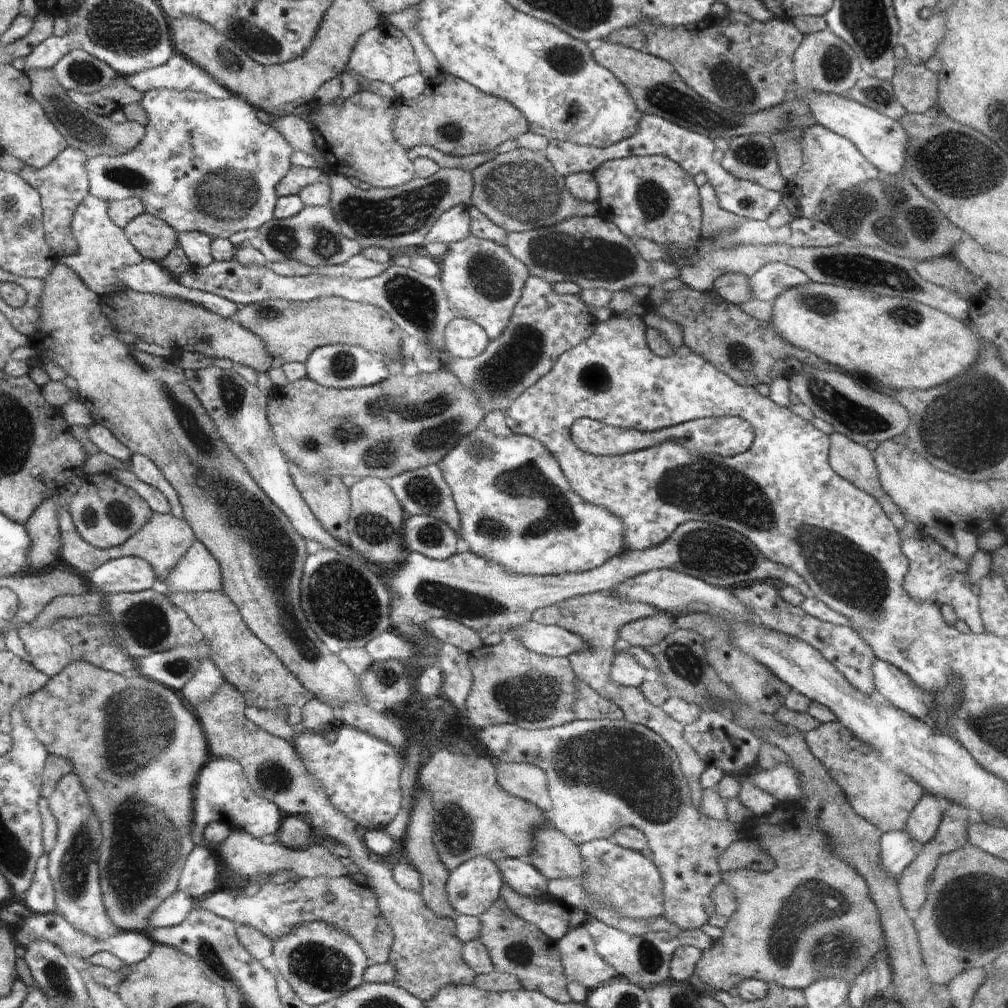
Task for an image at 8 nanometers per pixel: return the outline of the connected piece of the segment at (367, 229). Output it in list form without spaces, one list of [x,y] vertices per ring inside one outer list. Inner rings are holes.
[[[440,167],[438,172],[425,179],[414,176],[397,187],[372,187],[370,190],[354,186],[344,174],[330,171],[327,178],[331,188],[329,205],[340,232],[359,242],[363,249],[378,247],[392,252],[424,245],[426,234],[443,212],[453,206],[471,206],[473,176],[462,169]]]

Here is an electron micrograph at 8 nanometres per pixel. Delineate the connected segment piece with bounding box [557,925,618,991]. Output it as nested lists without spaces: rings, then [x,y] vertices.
[[[584,925],[570,929],[558,942],[559,955],[568,982],[576,981],[589,991],[614,981],[617,972],[594,948]]]

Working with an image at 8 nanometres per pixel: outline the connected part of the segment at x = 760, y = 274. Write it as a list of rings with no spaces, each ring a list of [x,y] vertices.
[[[768,263],[749,276],[751,296],[759,301],[773,300],[787,288],[810,281],[801,270],[784,263]]]

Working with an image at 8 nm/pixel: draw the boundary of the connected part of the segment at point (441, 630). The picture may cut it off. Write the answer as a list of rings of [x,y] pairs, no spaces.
[[[430,617],[423,631],[426,634],[436,636],[440,642],[451,642],[467,653],[471,653],[484,645],[482,634],[448,617]]]

